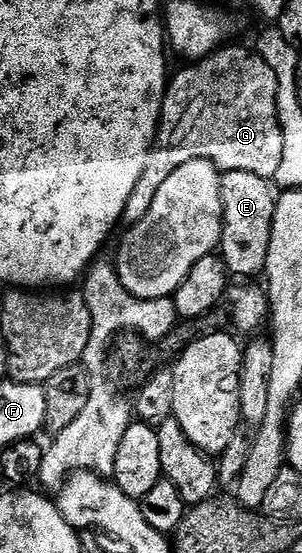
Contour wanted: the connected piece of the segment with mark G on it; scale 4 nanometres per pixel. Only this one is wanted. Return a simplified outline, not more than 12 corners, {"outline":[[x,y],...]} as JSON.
{"outline":[[219,47],[169,82],[166,145],[174,166],[276,175],[278,80],[257,52]]}

